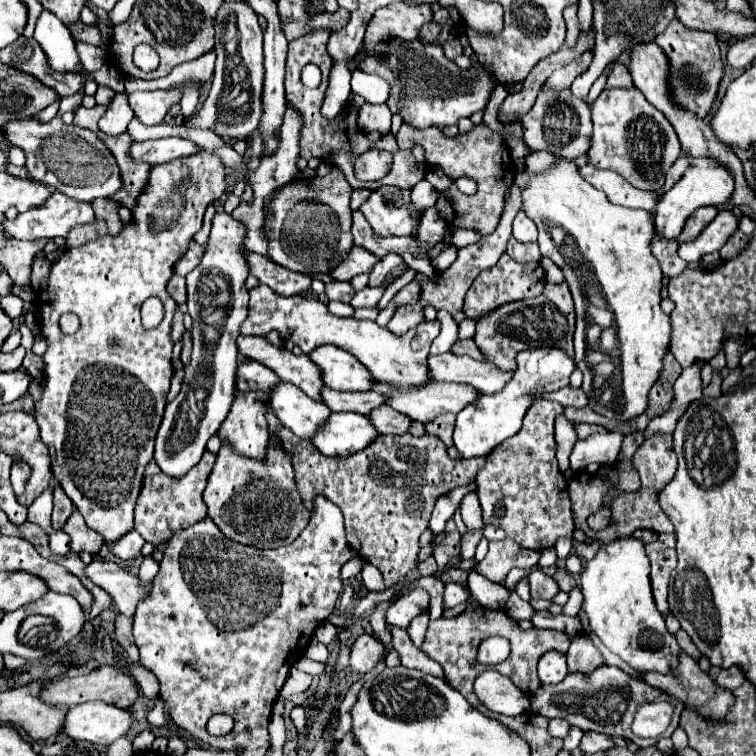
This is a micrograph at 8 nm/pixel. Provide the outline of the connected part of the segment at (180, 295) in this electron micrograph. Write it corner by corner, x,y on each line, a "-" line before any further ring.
173,275
173,279
167,283
167,291
169,295
181,305
187,301
187,291
185,291
185,277
181,275

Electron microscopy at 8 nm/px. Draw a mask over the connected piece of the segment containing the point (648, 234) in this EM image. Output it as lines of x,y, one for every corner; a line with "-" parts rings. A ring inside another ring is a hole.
555,159
555,163
549,167
549,171
543,173
533,173
529,175
529,181
525,185
525,189
521,191
523,197
523,211
527,213
529,219
535,221
537,229
539,229
539,249
543,257
549,257
565,275
573,301
575,301
575,311
577,311
577,327
575,327
575,367
583,373
583,385
581,389
587,393
589,397
589,407
593,411
597,411
599,415
613,419
613,421
631,421
635,417
639,417
639,413
643,413
647,409
647,393
653,387
655,379
659,377
661,369
663,369
663,357
669,351
669,343
671,343
671,323
669,323
669,315
665,315
661,311
661,267
659,261
651,255
651,237
653,237
653,215
649,211
643,209
627,209
621,205
613,205
611,201
607,201
605,193
591,187
579,173
579,167
575,165
575,161
569,159
-
551,227
561,227
565,237
561,239
561,243
553,241
551,235
-
581,261
587,261
587,267
593,269
597,283
601,285
601,293
609,303
609,309
613,311
613,321
615,321
615,329
617,329
617,341
619,341
619,373
621,377
611,381
607,379
603,385
595,385
595,375
593,369
587,363
587,335
585,335
585,289
583,289
583,281
581,277
575,273
575,267
581,267

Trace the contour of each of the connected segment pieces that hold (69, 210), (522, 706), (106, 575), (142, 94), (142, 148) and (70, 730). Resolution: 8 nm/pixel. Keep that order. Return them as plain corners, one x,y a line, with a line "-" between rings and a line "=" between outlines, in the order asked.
55,191
47,199
47,203
43,203
31,211
19,213
15,219
5,219
3,229
5,229
5,237
11,237
11,239
21,239
21,241
29,241
29,239
37,239
37,237
53,239
53,237
61,237
61,235
65,237
69,233
69,229
79,223
93,223
93,221
95,221
95,215
93,215
91,203
69,199
67,195
61,195
=
487,669
475,679
475,695
493,713
519,715
529,709
529,697
493,669
=
103,557
93,559
85,567
85,577
105,589
113,597
119,613
125,617
133,617
139,599
143,599
143,593
149,589
149,585
139,585
137,575
127,571
123,565
=
171,89
171,91
135,91
125,93
129,105
133,107
135,117
145,125
157,125
167,115
169,107
173,103
181,101
183,89
=
153,139
153,141
133,141
129,149
129,157
133,161
149,163
149,165
159,165
167,163
173,159
181,159
187,155
193,155
199,147
193,141
187,139
=
91,701
67,709
59,735
93,745
111,745
119,737
127,737
131,723
133,719
125,709

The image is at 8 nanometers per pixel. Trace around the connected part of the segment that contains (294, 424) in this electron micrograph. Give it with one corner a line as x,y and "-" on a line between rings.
277,383
269,393
269,407
283,427
291,429
301,439
311,439
315,431
327,421
331,411
291,383

